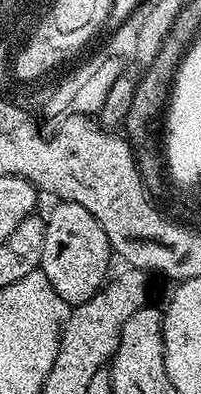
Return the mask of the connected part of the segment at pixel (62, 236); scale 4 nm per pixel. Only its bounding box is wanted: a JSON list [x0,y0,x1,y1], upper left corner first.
[40,202,110,305]

